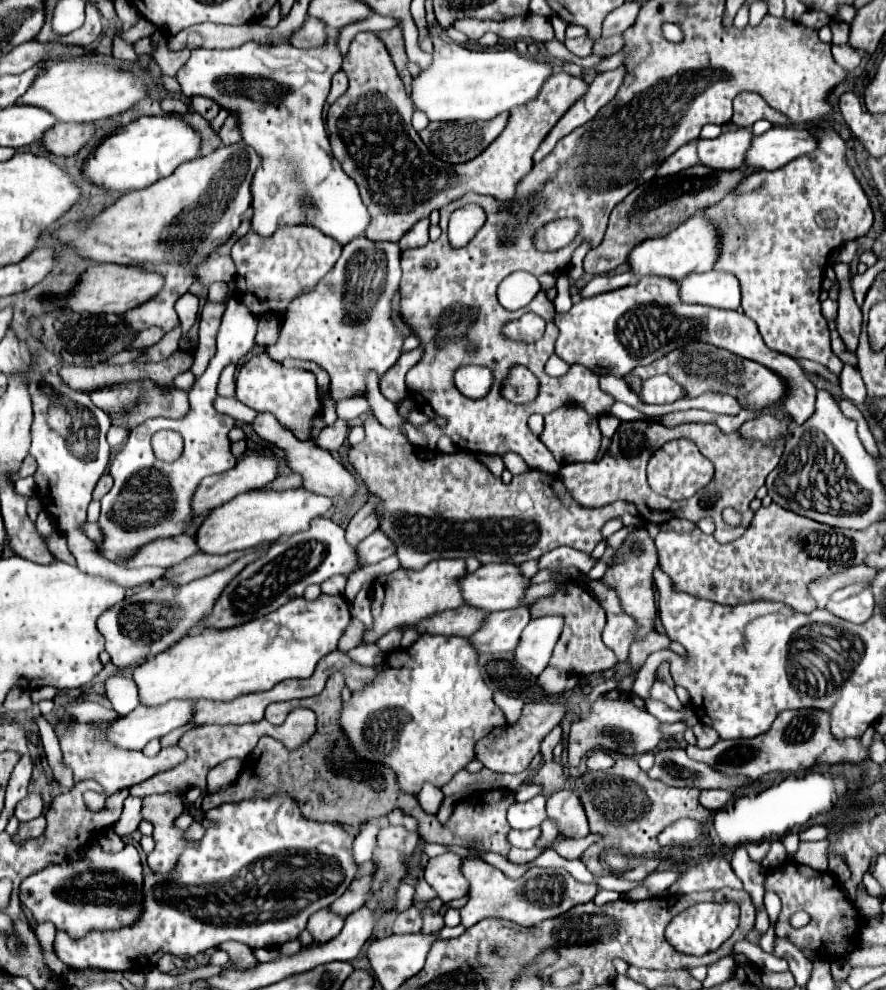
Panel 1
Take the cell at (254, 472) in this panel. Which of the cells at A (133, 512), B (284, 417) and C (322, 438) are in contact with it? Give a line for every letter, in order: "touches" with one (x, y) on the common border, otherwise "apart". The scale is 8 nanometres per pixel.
A: touches (201, 481)
B: apart
C: apart

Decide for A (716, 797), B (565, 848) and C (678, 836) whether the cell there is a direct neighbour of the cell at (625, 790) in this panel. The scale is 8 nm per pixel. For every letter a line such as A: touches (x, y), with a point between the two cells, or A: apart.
A: touches (701, 803)
B: touches (591, 843)
C: touches (674, 822)

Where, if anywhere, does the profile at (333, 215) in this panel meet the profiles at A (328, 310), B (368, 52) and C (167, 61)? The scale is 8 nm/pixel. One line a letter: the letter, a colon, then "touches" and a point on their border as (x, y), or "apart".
A: touches (353, 238)
B: touches (348, 175)
C: touches (184, 64)

